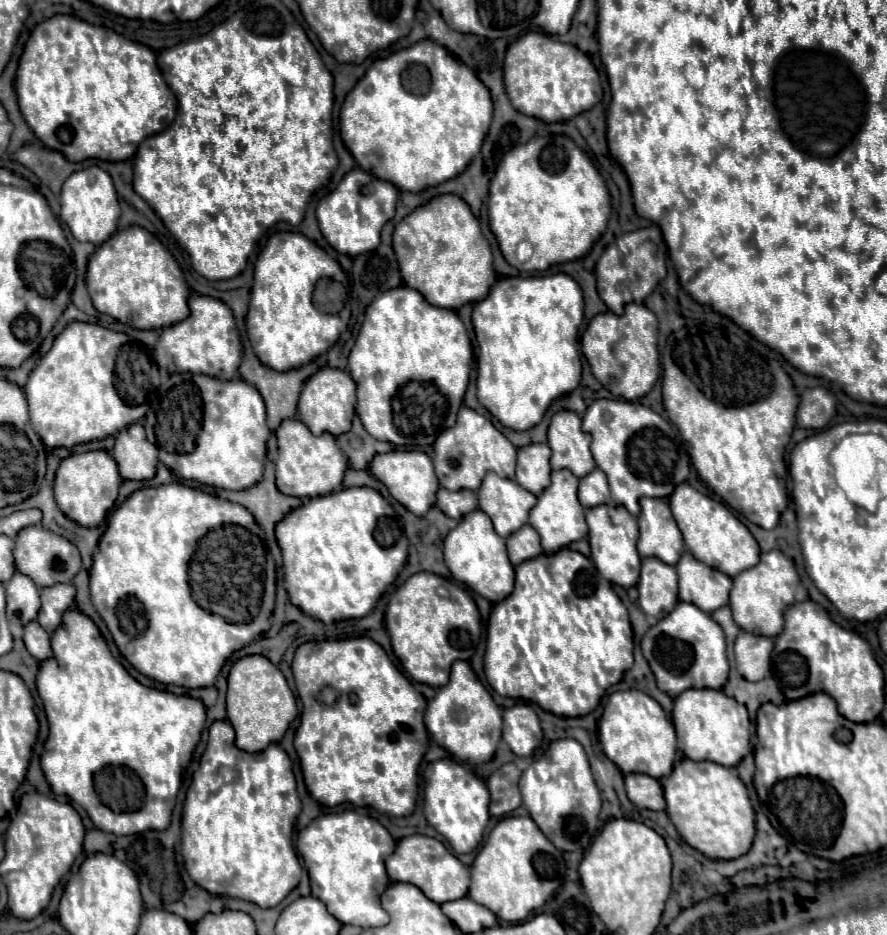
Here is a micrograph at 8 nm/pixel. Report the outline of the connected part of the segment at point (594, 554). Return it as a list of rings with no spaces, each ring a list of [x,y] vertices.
[[[601,504],[597,508],[587,508],[587,524],[589,524],[589,544],[591,544],[591,560],[597,568],[597,572],[623,588],[631,588],[637,584],[639,568],[641,568],[641,556],[635,548],[637,544],[637,518],[625,510],[625,506],[613,506],[613,504]]]

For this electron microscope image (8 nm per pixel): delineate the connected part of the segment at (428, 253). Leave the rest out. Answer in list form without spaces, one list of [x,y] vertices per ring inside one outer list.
[[[455,194],[437,196],[405,216],[395,226],[393,250],[403,282],[419,290],[429,304],[439,308],[457,310],[463,304],[479,302],[495,282],[489,242],[483,238],[469,206]]]

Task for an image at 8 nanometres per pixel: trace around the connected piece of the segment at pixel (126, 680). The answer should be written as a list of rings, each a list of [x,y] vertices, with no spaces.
[[[77,608],[65,612],[61,628],[51,636],[51,648],[53,656],[41,662],[37,674],[37,690],[49,720],[49,738],[41,754],[41,768],[51,790],[83,806],[93,824],[103,832],[127,836],[145,830],[165,830],[171,822],[181,774],[205,726],[203,702],[139,684],[113,658],[95,622]]]

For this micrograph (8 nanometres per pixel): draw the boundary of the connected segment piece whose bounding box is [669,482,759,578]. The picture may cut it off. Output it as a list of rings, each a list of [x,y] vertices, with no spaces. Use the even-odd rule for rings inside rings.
[[[677,484],[673,490],[673,496],[669,496],[671,512],[677,520],[677,526],[683,534],[685,546],[697,560],[709,564],[711,568],[717,568],[719,572],[725,572],[727,576],[737,576],[745,568],[751,568],[759,560],[759,544],[747,530],[743,522],[739,522],[725,504],[697,492],[693,486]]]

